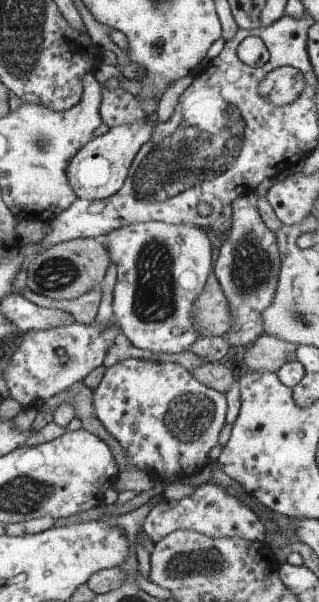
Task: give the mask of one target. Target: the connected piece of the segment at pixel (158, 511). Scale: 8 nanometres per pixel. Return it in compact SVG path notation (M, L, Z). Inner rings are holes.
M211 481L195 487L191 495L179 501L163 499L148 513L142 529L154 545L179 529L193 530L212 538L245 538L261 543L265 539L263 523L251 508Z

